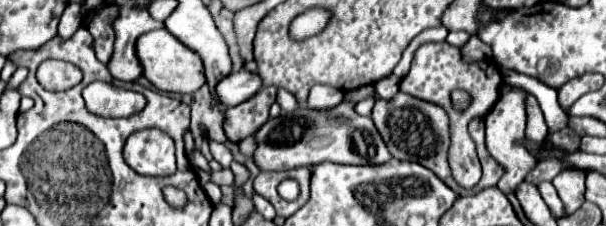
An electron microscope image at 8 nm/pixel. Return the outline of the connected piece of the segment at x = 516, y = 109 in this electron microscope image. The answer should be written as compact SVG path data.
M511 89L499 97L493 109L485 115L485 139L489 155L505 169L497 187L503 193L515 191L515 187L523 181L523 177L537 165L537 159L525 149L525 125L527 125L527 105L525 105L525 91Z

